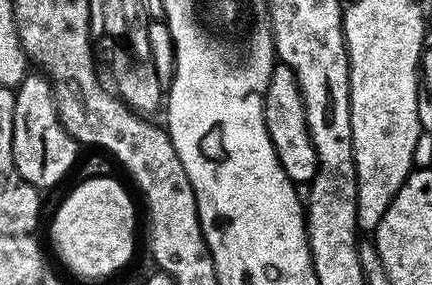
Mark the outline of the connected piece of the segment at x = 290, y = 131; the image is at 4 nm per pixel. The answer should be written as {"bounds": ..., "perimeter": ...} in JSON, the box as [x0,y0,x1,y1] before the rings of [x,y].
{"bounds":[262,62,318,185],"perimeter":[[[275,62],[272,77],[268,81],[266,97],[262,100],[262,108],[268,137],[276,149],[276,157],[280,161],[284,173],[289,177],[291,183],[308,185],[318,172],[318,157],[310,136],[302,90],[296,79],[296,73],[287,63]]]}

